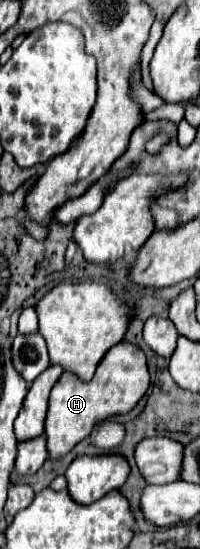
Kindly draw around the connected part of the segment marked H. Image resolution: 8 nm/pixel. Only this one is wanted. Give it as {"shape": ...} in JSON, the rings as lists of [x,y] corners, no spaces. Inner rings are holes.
{"shape":[[[120,342],[112,346],[100,360],[96,374],[90,382],[84,382],[64,372],[50,392],[50,404],[44,422],[44,436],[48,442],[50,458],[66,456],[80,440],[90,436],[92,428],[98,422],[114,414],[126,414],[128,410],[132,410],[136,402],[144,396],[148,386],[150,386],[150,374],[146,366],[146,356],[140,348],[136,348],[130,342]]]}

